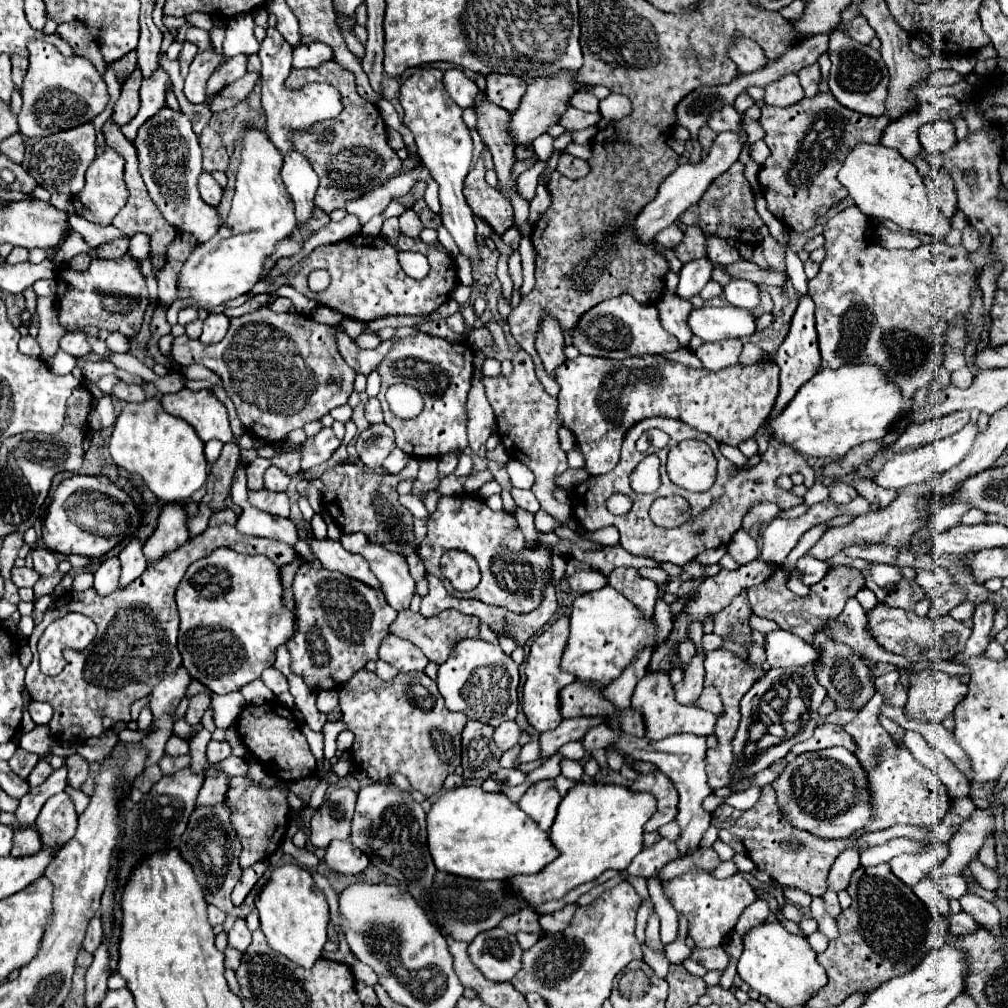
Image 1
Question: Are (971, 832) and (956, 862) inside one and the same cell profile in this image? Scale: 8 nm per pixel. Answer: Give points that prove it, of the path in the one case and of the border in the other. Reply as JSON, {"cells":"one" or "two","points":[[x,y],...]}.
{"cells":"one","points":[[961,845]]}

